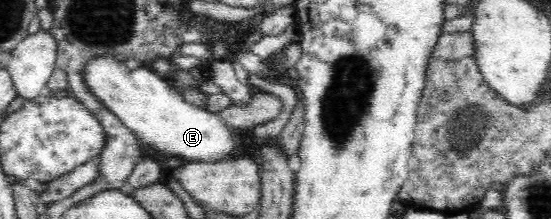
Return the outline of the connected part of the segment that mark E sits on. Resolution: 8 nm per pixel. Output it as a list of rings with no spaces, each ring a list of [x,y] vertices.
[[[100,55],[100,57],[90,59],[84,65],[83,78],[89,91],[100,99],[114,115],[117,115],[128,130],[132,131],[137,138],[141,138],[148,147],[160,151],[162,155],[185,159],[186,162],[215,162],[232,157],[230,155],[234,150],[234,139],[219,114],[186,102],[182,93],[172,86],[164,73],[158,77],[158,72],[152,72],[146,67],[128,69],[124,63],[120,63],[114,57]]]

